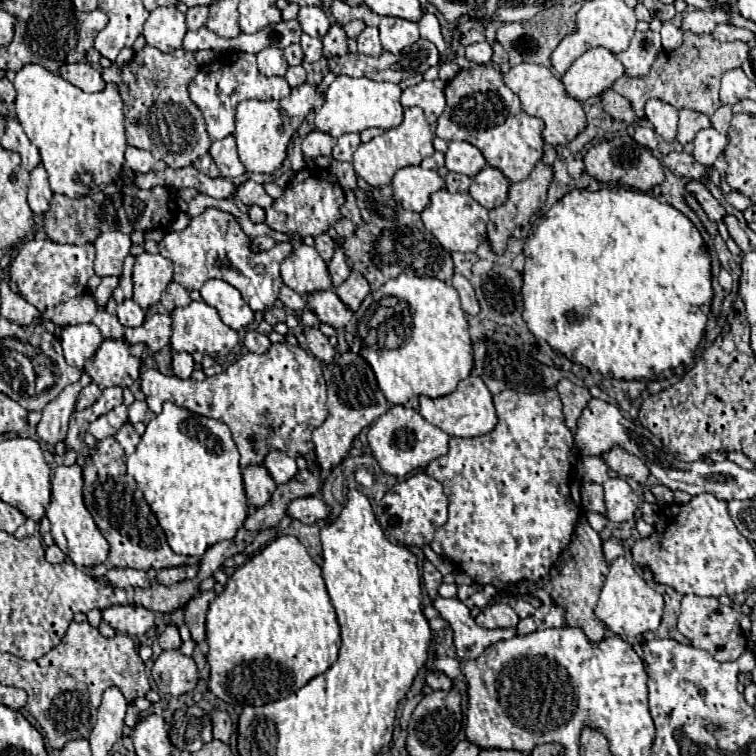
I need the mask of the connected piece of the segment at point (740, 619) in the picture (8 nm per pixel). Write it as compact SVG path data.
M685 596L681 600L681 614L677 630L691 640L691 646L707 650L717 660L737 660L745 648L751 634L751 620L747 614L733 610L727 604L721 604L717 598L699 598Z

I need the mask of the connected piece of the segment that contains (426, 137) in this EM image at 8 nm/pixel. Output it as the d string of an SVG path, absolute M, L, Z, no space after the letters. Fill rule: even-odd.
M411 106L411 108L405 108L405 118L401 126L385 130L383 134L375 136L369 144L361 144L357 148L357 152L353 154L353 168L357 176L361 176L369 186L383 186L383 184L391 184L395 170L411 164L421 164L421 160L431 156L433 152L435 148L433 148L431 126L425 120L421 108Z

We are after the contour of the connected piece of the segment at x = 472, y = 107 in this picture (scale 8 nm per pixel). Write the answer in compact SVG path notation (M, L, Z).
M473 64L471 68L463 68L455 78L451 78L447 82L445 96L447 96L447 106L445 106L443 114L439 116L437 128L435 128L435 134L439 138L443 138L445 142L465 140L465 142L477 146L483 152L487 164L501 170L511 182L521 182L531 174L531 170L543 156L543 138L541 138L543 120L533 118L521 110L517 94L513 94L503 84L503 76L493 64Z

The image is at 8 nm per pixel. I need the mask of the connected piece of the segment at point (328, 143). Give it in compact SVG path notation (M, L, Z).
M313 130L305 136L303 140L303 154L307 158L319 158L319 156L331 156L331 150L333 150L333 144L335 144L335 138L325 134L325 132L319 132L319 130Z

